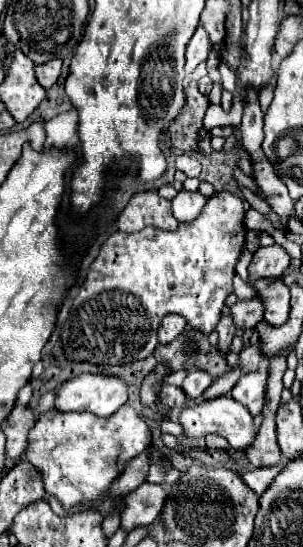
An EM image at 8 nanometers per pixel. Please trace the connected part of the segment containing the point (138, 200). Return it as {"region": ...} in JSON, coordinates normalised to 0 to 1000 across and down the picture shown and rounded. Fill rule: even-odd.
{"region":[[[518,351],[446,355],[386,402],[386,417],[399,424],[465,424],[485,413],[571,420],[584,410],[591,406],[564,388],[564,369],[518,358]]]}

